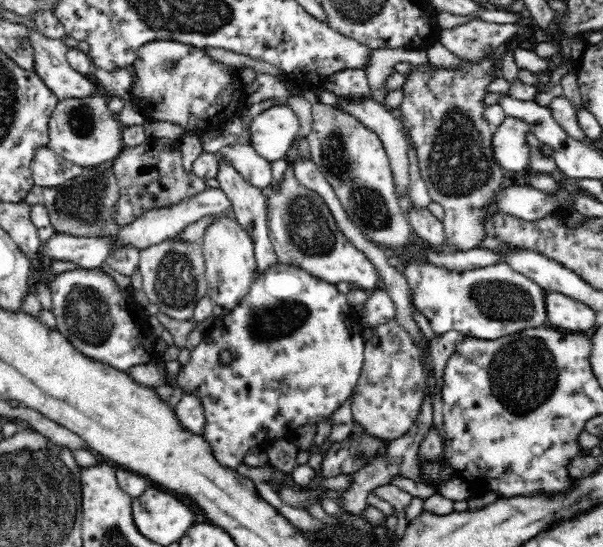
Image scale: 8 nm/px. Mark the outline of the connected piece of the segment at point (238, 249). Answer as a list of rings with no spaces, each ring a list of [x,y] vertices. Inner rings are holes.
[[[219,215],[210,227],[206,227],[206,234],[200,242],[205,259],[207,296],[220,306],[223,313],[228,313],[240,305],[254,281],[252,274],[257,267],[252,238],[234,217]]]

